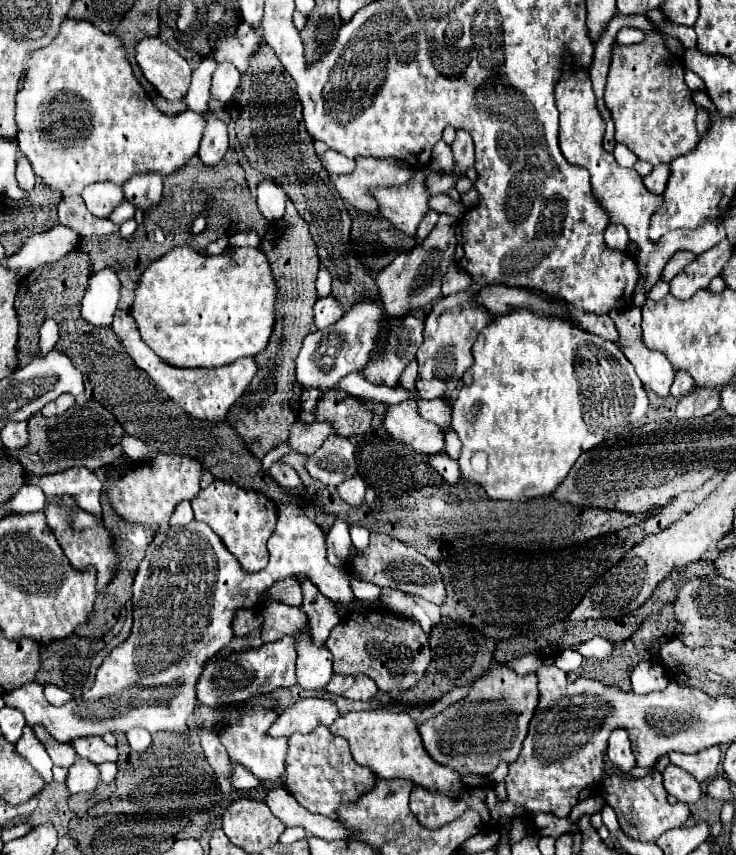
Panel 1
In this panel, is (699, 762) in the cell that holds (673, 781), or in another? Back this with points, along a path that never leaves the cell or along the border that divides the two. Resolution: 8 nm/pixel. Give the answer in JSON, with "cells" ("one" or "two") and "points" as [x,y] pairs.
{"cells":"two","points":[[670,764],[685,769],[688,773],[691,773],[694,776],[694,779],[696,779],[696,781],[699,781],[703,786]]}

